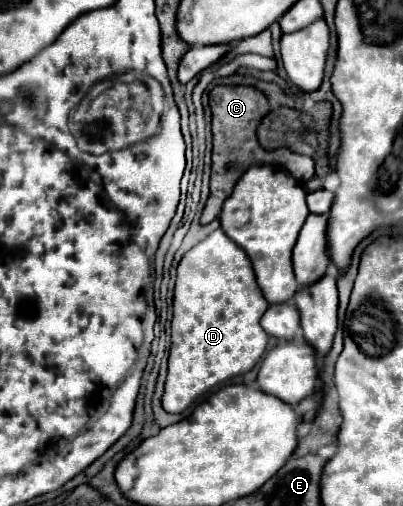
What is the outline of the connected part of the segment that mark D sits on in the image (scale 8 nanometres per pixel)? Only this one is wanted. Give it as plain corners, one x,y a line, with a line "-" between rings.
216,229
196,247
192,247
178,265
178,279
174,289
174,313
172,313
172,347
170,347
170,363
166,389
162,397
162,407
168,413
186,411
196,399
218,387
220,383
248,373
268,345
268,335
260,327
260,317
268,309
268,301
264,299
252,263
244,249
240,249
234,241
230,241
222,229

